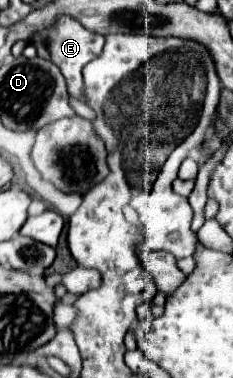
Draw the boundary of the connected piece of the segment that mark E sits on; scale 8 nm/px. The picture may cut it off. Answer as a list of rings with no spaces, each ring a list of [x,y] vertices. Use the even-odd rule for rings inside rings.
[[[61,17],[53,29],[47,29],[47,31],[41,31],[39,35],[43,35],[47,41],[45,41],[45,49],[49,51],[49,59],[61,69],[65,81],[67,81],[67,89],[71,95],[79,97],[85,101],[83,97],[83,81],[81,81],[81,69],[97,57],[97,53],[103,51],[103,43],[105,43],[105,37],[103,35],[97,35],[97,33],[91,33],[89,29],[81,29],[81,25],[75,21],[75,19],[69,19],[69,17]]]

